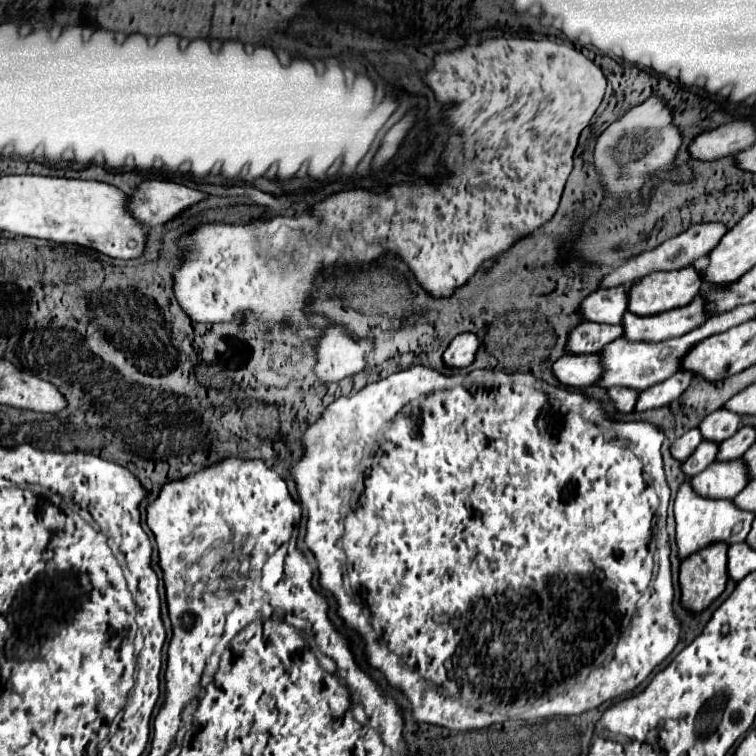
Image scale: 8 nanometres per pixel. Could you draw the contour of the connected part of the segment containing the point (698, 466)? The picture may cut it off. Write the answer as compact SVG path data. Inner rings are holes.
M703 441L695 451L693 455L681 463L681 471L687 475L687 477L693 477L697 473L701 473L705 467L709 467L709 463L715 461L715 455L719 451L719 445L717 443L707 443Z

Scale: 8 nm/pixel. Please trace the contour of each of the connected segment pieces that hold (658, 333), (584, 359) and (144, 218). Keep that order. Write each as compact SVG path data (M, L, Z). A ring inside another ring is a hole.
M695 297L689 305L677 307L677 309L659 313L659 315L639 317L639 315L633 315L627 311L621 321L621 323L625 323L625 339L655 343L655 341L681 337L687 331L691 331L707 321L703 305L705 303L699 297Z
M565 353L561 359L557 359L551 367L557 381L565 387L585 387L595 383L601 373L603 365L599 361L599 355L569 355Z
M145 181L129 199L129 211L145 227L159 227L207 195L173 181Z

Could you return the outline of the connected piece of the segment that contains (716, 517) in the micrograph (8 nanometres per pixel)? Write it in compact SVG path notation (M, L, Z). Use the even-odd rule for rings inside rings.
M689 481L681 485L677 499L675 499L675 543L677 543L677 555L679 559L687 559L689 555L705 549L707 545L713 543L725 543L725 545L733 545L733 543L741 543L745 541L749 529L751 529L751 521L753 521L755 513L749 511L739 511L731 501L713 501L713 499L703 499L699 497Z

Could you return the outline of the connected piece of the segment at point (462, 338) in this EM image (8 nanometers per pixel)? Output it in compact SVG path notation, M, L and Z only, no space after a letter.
M461 333L457 335L451 345L447 347L447 351L443 353L443 361L447 367L455 367L455 369L461 369L461 367L469 367L475 359L475 351L479 349L477 347L479 341L473 333Z

